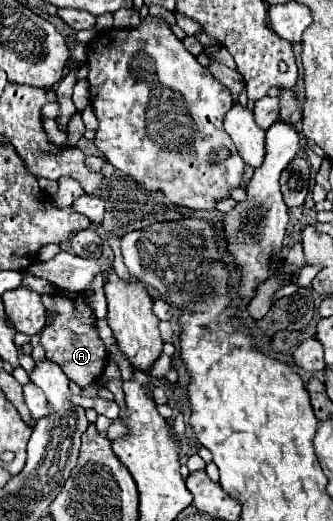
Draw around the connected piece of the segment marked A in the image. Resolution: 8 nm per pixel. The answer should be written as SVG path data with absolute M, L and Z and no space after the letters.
M56 286L50 294L42 294L42 302L48 312L48 324L40 334L40 344L46 350L46 358L56 362L64 370L64 374L82 388L100 380L100 376L104 374L104 366L108 362L104 340L98 336L94 310L90 308L86 298L88 296L84 292L70 294L58 290Z

